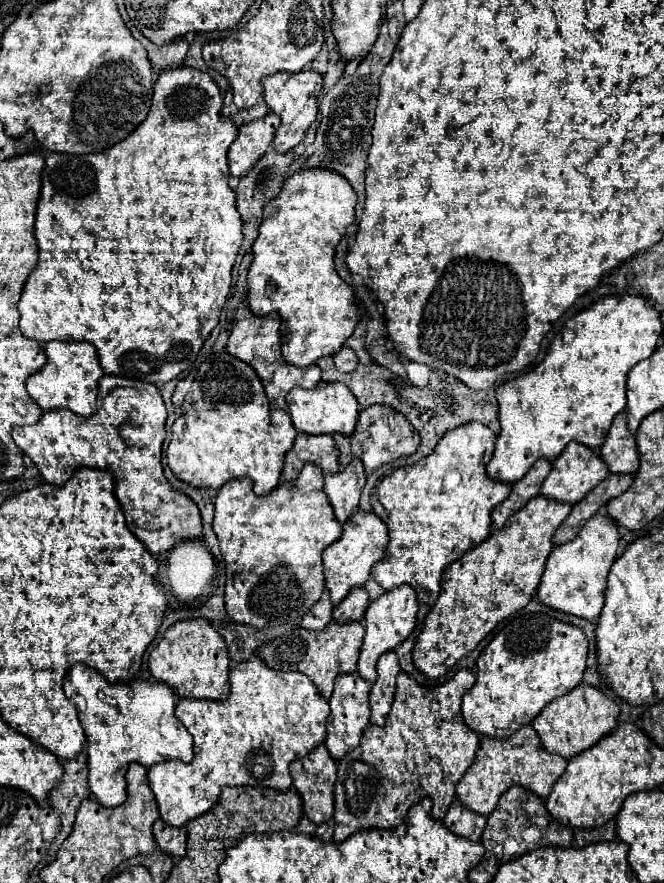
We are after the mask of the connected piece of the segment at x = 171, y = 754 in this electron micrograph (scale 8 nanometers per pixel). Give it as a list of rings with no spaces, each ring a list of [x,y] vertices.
[[[77,663],[67,673],[63,691],[67,699],[75,705],[79,723],[85,731],[89,787],[101,805],[117,807],[125,803],[125,773],[129,769],[129,763],[133,761],[147,767],[165,759],[179,759],[183,763],[191,763],[191,735],[175,719],[177,695],[169,685],[141,679],[129,683],[107,683],[101,673]]]

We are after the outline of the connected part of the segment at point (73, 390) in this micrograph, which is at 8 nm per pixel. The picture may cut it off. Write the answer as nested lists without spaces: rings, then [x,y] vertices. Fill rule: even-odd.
[[[49,341],[43,345],[43,349],[47,353],[45,367],[27,379],[27,391],[31,399],[43,411],[69,409],[81,417],[93,415],[95,403],[97,403],[97,385],[99,385],[99,379],[105,375],[93,345],[89,345],[87,341],[81,341],[81,343]]]

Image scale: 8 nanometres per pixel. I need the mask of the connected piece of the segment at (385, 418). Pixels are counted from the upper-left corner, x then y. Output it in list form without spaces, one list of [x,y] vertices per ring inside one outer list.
[[[373,405],[373,407],[361,409],[355,433],[349,437],[337,435],[333,439],[335,439],[335,445],[339,449],[341,465],[347,465],[351,461],[351,455],[355,455],[363,461],[367,471],[379,469],[381,465],[387,465],[387,463],[397,461],[401,457],[407,457],[419,449],[419,435],[409,425],[409,421],[401,413],[393,413],[393,409],[389,409],[389,407],[385,409],[383,405]]]

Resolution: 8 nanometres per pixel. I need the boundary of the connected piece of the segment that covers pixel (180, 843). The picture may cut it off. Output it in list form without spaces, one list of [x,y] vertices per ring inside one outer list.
[[[161,819],[155,821],[153,825],[153,837],[155,837],[155,843],[159,845],[159,849],[163,853],[169,853],[173,857],[179,857],[183,859],[185,857],[185,841],[187,841],[187,831],[181,827],[181,829],[175,829],[175,827],[169,827],[165,825]]]

